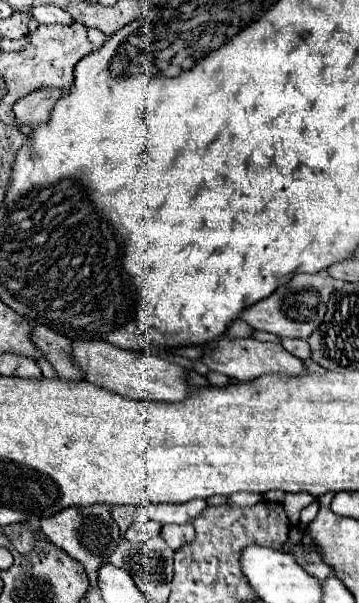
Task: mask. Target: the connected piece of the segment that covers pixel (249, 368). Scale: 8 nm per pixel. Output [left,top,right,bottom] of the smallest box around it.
[202,337,306,381]

